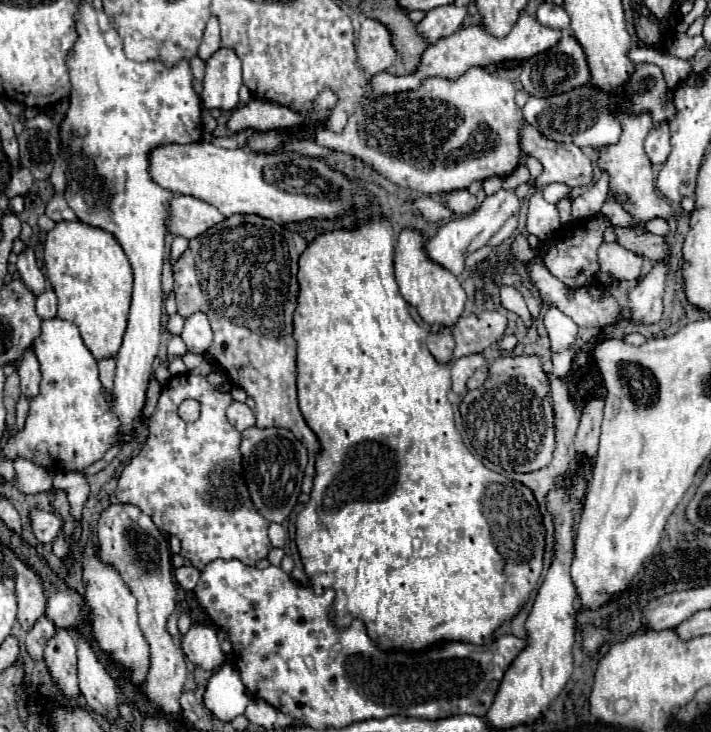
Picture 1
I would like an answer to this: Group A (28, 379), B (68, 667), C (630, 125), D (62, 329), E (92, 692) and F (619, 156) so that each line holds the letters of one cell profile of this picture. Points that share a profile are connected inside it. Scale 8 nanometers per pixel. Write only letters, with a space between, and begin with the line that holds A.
A
B
C F
D
E

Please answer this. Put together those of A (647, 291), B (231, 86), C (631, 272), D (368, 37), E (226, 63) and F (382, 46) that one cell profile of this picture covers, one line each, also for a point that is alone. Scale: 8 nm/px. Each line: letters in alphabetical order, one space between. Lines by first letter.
A
B E
C
D F

